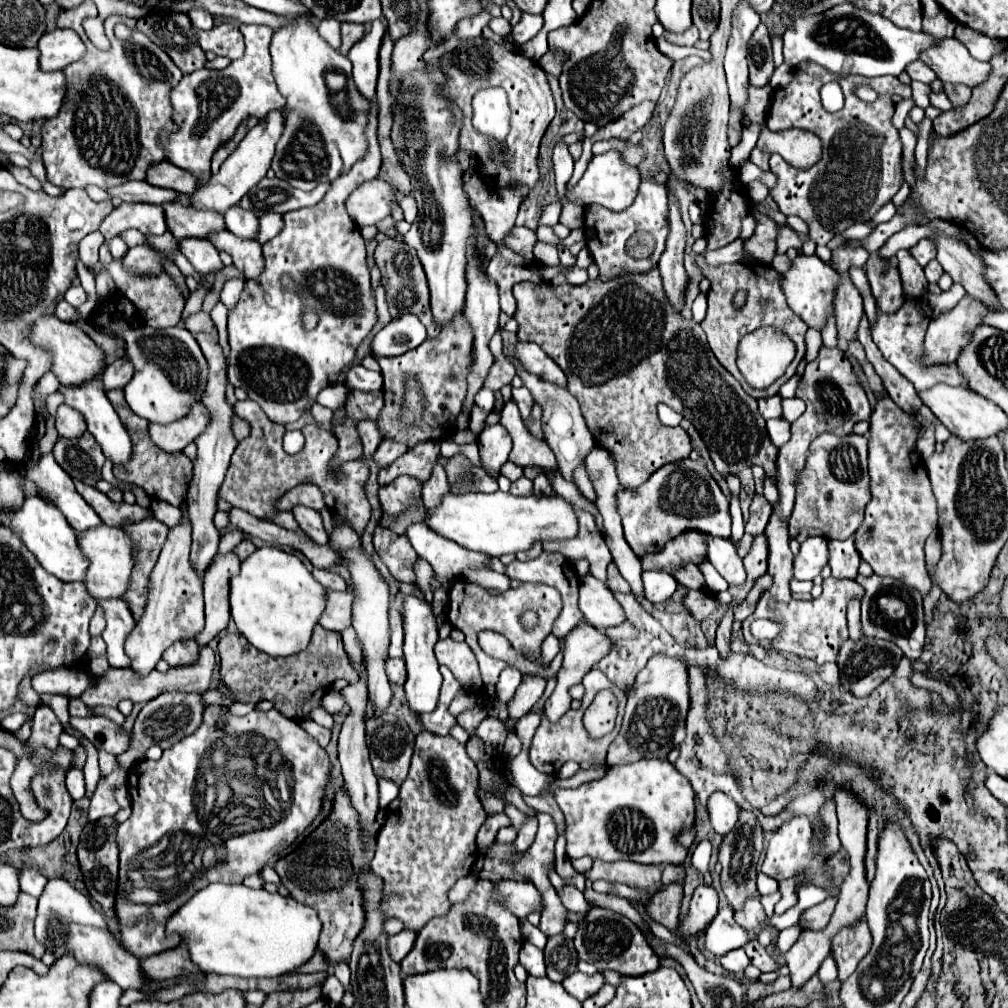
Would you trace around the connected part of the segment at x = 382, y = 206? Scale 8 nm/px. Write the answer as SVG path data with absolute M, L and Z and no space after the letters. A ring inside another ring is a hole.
M375 178L357 186L345 200L345 208L357 226L363 228L387 218L391 212L391 202L395 200L395 190L383 178Z

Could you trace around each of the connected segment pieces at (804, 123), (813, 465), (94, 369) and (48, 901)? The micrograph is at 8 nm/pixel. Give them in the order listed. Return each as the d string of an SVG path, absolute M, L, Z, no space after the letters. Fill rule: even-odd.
M813 62L799 64L791 84L775 90L767 114L767 126L771 130L803 128L817 134L823 142L823 158L807 170L789 166L779 154L771 156L771 172L777 176L777 182L771 188L771 198L785 216L795 214L805 220L809 226L809 238L817 244L827 244L831 238L835 238L835 234L845 232L849 226L873 218L903 184L901 140L897 128L891 122L895 112L891 94L895 94L895 86L905 84L901 84L895 76L839 78L845 94L845 106L831 114L823 108L819 98L819 90L827 82L831 82L831 72L825 68ZM859 86L877 90L879 100L859 100L855 94ZM825 234L829 234L829 238Z
M823 432L809 448L807 464L797 476L795 508L789 518L791 538L803 542L809 536L827 536L845 540L855 534L863 520L863 510L871 500L867 474L867 438L865 436L835 436Z
M57 316L39 318L35 324L29 326L27 338L31 340L31 344L35 344L37 348L43 348L49 354L51 372L59 378L61 384L71 384L71 386L73 384L83 384L83 382L91 380L99 370L105 368L103 350L85 332L81 332L73 324L57 320Z
M51 878L39 896L37 920L35 920L35 938L57 958L73 954L79 964L99 968L109 980L117 982L123 990L143 988L149 980L143 978L139 970L139 960L127 952L119 940L109 932L105 918L93 908L89 898L75 890L63 878Z

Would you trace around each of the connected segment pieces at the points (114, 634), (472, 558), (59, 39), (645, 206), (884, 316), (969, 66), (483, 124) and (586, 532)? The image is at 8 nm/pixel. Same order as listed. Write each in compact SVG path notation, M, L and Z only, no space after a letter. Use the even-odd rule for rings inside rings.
M119 598L99 600L97 604L101 604L105 608L107 628L103 630L101 636L107 644L109 664L111 664L111 668L129 668L131 660L125 654L125 640L127 640L131 628L135 626L135 620L133 620L127 604Z
M421 522L411 524L405 530L405 536L409 538L415 552L433 566L433 570L437 574L437 582L441 586L447 584L451 580L451 576L461 574L467 568L473 568L473 570L489 568L491 556L485 556L485 552L471 552L471 550L455 544L453 540L447 540L447 538L431 532Z
M55 28L53 32L43 34L37 48L41 52L39 66L45 72L63 70L65 66L69 66L85 54L85 44L81 42L81 38L67 28Z
M655 174L649 178L643 178L639 184L639 192L635 202L621 210L621 212L613 212L607 208L599 208L595 204L585 208L585 240L587 240L587 248L595 260L595 264L599 266L599 276L603 280L611 280L615 276L619 276L621 272L647 272L653 266L657 266L661 252L665 250L665 238L667 238L667 188L661 182L655 182ZM637 230L647 230L655 240L655 250L649 258L631 258L625 250L625 242L631 238L631 234L635 234Z
M907 300L903 304L903 308L899 308L899 312L893 312L893 314L879 312L879 308L877 308L877 318L869 324L869 330L871 330L873 342L877 344L877 348L885 356L885 360L891 362L909 382L913 382L915 390L931 388L937 382L945 382L945 384L951 384L951 386L959 386L959 384L967 386L965 378L959 374L959 370L955 366L933 366L933 368L927 368L927 366L919 364L919 358L923 354L921 344L923 344L923 336L927 332L929 320L931 318L927 318L925 312L921 310L921 302Z
M939 38L939 44L935 44L935 48L927 48L921 60L933 68L939 80L951 84L967 84L971 88L981 84L991 70L989 62L975 60L965 44L955 38Z
M487 88L473 98L473 126L493 140L501 142L510 130L511 110L505 90Z
M571 504L579 520L579 532L571 540L545 540L543 550L547 552L561 552L567 560L587 558L591 564L591 574L605 582L605 570L611 562L611 552L603 540L603 534L597 530L593 516L579 506Z

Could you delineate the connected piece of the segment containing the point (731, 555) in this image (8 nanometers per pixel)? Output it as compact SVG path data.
M707 534L705 544L707 544L707 558L717 568L717 572L733 586L745 584L747 572L743 568L741 558L737 556L731 540L723 540L723 538Z

